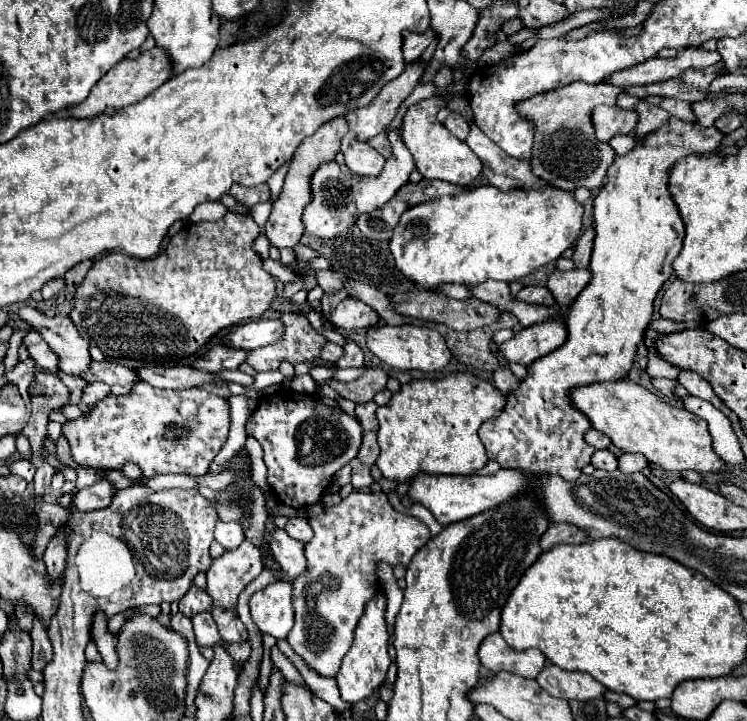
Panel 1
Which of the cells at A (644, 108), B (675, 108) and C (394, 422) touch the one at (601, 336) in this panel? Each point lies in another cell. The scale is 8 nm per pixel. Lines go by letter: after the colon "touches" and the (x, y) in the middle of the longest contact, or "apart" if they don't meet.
A: touches (657, 130)
B: touches (681, 120)
C: touches (487, 421)

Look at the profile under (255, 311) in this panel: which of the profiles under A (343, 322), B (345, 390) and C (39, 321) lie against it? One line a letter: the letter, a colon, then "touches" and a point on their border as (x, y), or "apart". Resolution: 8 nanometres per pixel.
A: apart
B: apart
C: touches (73, 323)

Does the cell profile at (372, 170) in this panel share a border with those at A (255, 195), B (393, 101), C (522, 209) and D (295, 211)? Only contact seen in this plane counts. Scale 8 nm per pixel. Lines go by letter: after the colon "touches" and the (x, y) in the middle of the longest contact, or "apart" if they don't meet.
A: apart
B: touches (356, 138)
C: apart
D: touches (340, 141)

